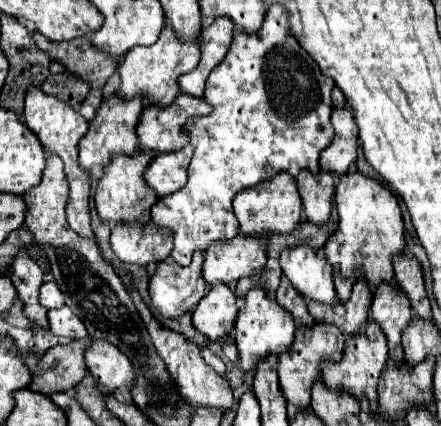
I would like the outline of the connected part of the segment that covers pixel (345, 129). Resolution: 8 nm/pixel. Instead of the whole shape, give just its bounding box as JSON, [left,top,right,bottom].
[319,104,359,176]

